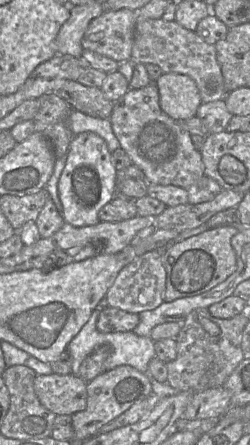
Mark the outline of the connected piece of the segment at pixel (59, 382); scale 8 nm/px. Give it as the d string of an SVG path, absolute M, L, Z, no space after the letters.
M37 375L34 390L40 403L59 416L72 415L87 406L87 382L79 375Z

